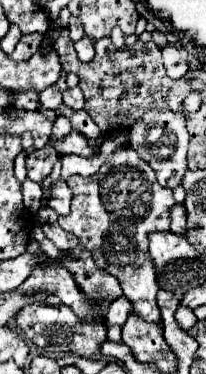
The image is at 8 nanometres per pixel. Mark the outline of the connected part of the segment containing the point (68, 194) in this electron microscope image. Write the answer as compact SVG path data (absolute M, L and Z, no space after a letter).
M59 178L59 180L53 182L51 188L49 188L49 194L47 194L47 206L53 208L57 214L65 216L65 214L69 214L71 198L73 198L71 188L67 186L67 182L65 182L63 178Z

